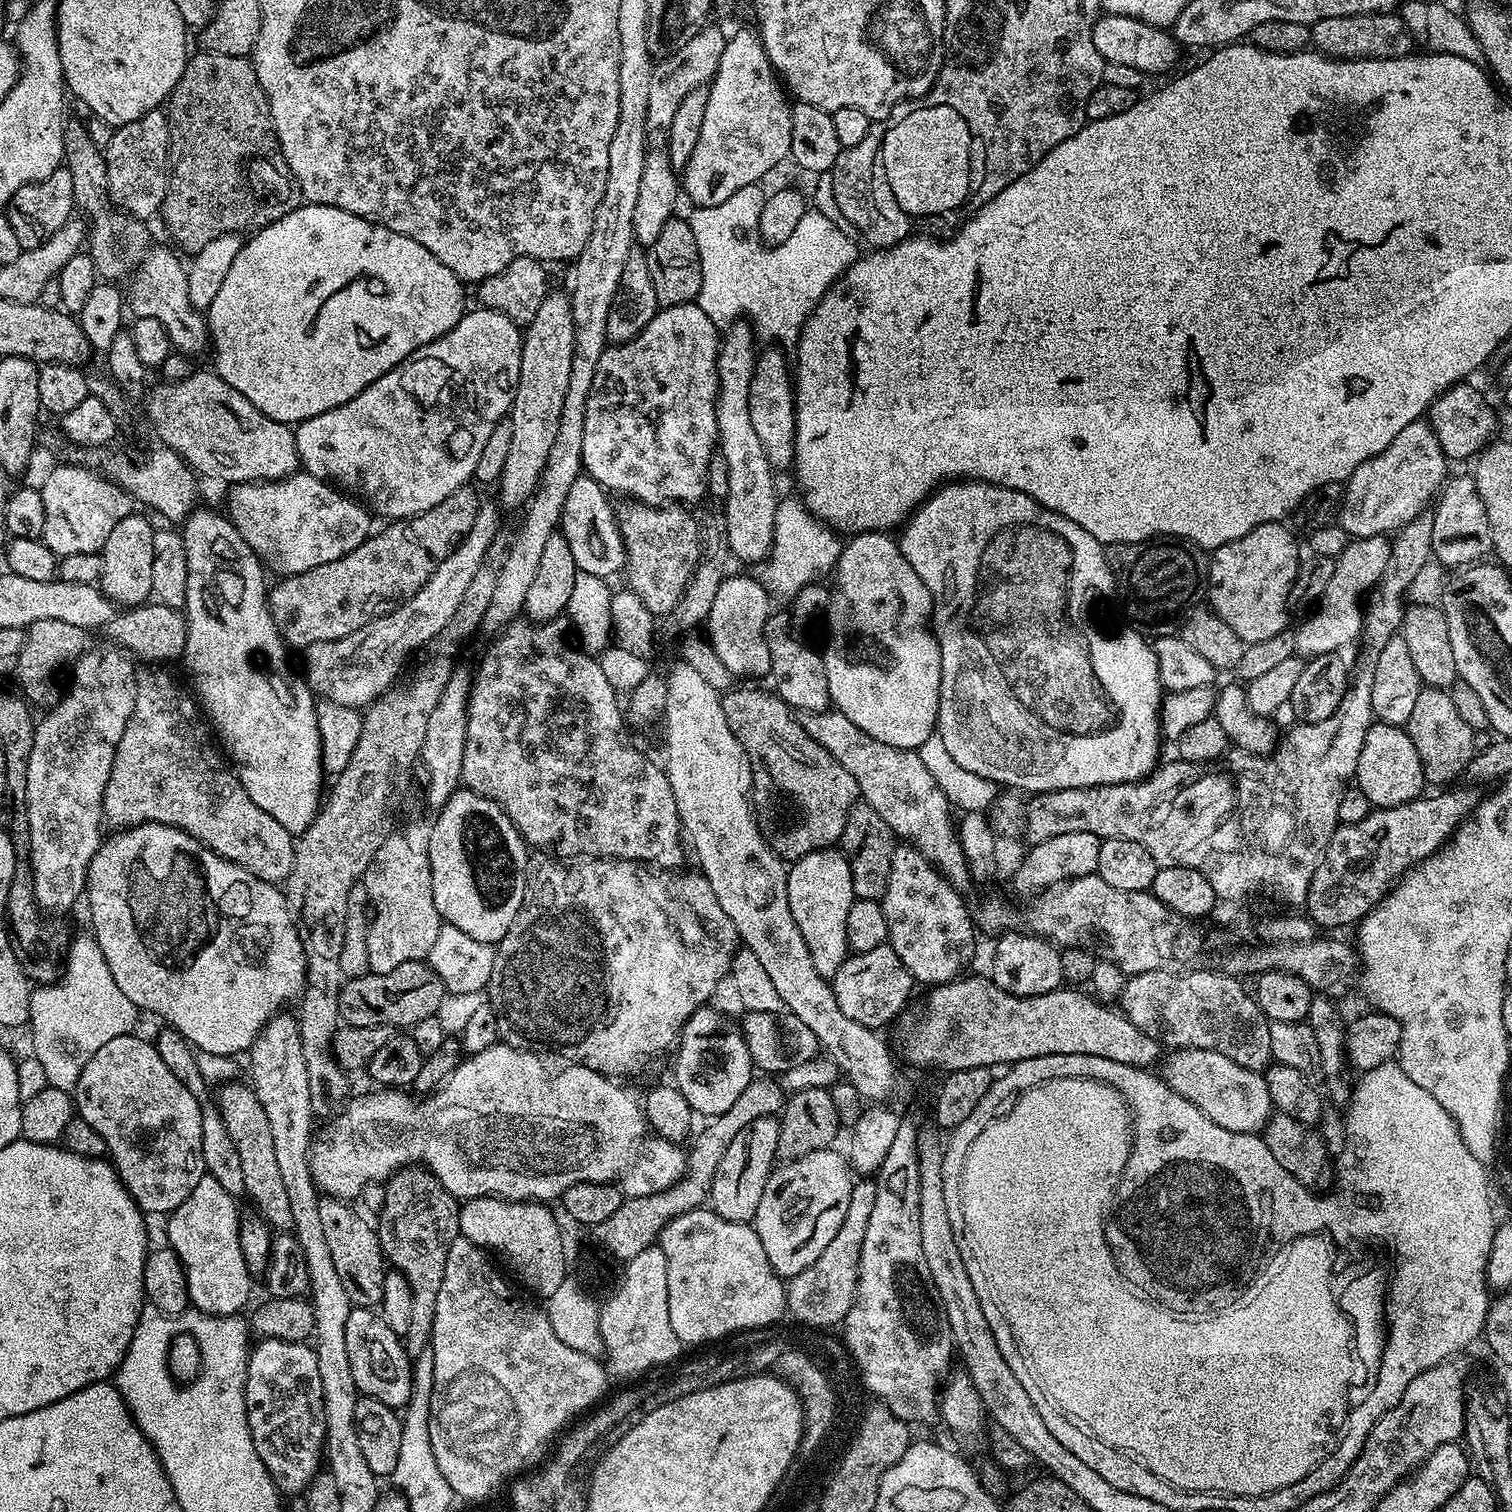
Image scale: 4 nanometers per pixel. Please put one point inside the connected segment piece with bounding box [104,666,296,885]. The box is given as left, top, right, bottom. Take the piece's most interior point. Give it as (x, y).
(166, 771)

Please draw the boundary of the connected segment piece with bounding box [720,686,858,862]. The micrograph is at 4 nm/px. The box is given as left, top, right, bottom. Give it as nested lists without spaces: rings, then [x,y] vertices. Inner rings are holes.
[[[736,686],[725,691],[720,701],[734,738],[742,742],[750,758],[750,799],[754,805],[756,820],[760,823],[760,833],[764,835],[768,845],[780,855],[781,860],[795,862],[814,850],[839,845],[840,835],[846,826],[846,814],[850,814],[850,806],[858,803],[858,791],[850,771],[840,766],[827,750],[803,729],[799,719],[779,696],[768,692],[763,692],[760,688]]]

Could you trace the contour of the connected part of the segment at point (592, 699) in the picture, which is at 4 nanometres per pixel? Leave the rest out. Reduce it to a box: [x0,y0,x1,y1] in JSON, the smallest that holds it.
[460,618,684,870]

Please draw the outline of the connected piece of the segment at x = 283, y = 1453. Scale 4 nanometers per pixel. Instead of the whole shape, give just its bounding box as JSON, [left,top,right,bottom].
[244,1340,326,1497]

